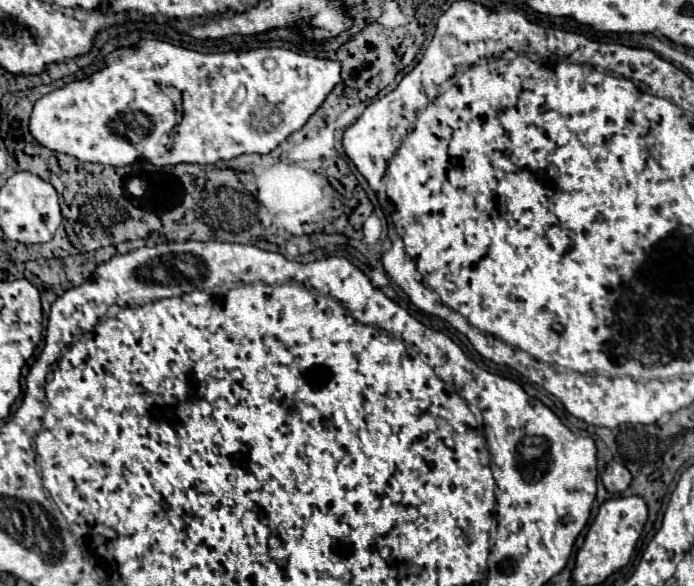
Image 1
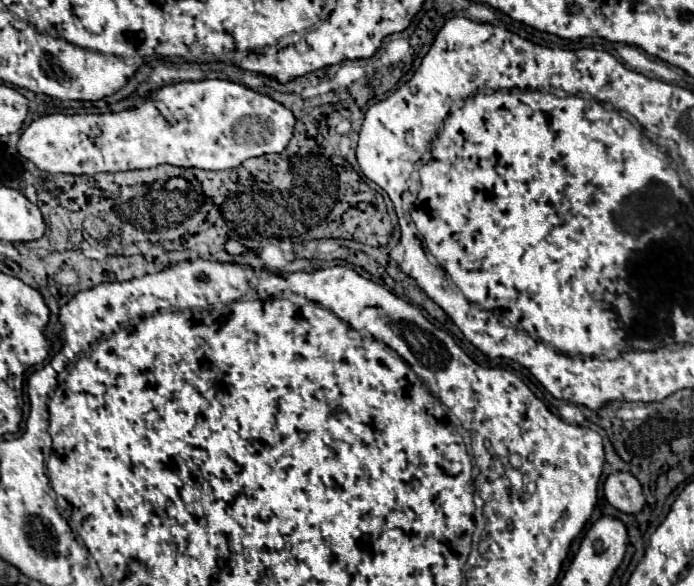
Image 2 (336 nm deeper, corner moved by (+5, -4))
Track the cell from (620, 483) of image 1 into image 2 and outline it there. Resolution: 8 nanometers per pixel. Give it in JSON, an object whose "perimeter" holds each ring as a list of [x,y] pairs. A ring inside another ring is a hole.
{"perimeter":[[[612,473],[604,483],[604,495],[612,507],[622,513],[638,513],[644,507],[644,495],[632,473]]]}

